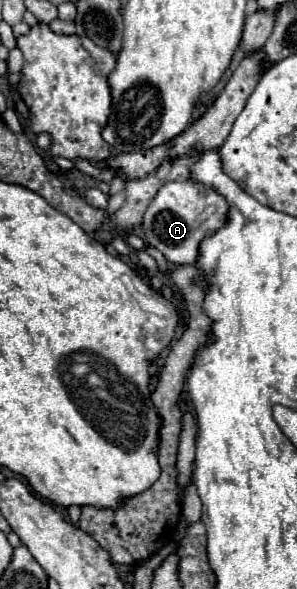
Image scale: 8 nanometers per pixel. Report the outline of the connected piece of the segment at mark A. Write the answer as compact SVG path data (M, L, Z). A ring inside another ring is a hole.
M196 181L164 183L144 215L142 229L146 243L156 247L170 263L196 263L200 253L200 241L214 235L220 227L226 225L228 209L228 201L208 185Z

